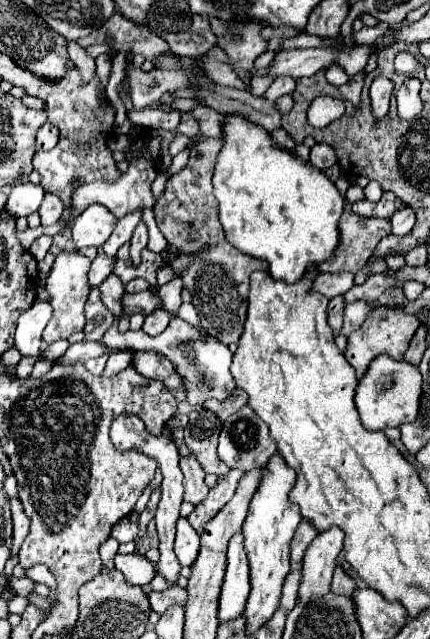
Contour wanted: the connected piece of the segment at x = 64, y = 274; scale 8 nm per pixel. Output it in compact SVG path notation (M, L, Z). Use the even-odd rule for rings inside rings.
M60 252L56 256L52 272L46 278L46 290L50 294L48 302L54 308L54 314L52 314L48 326L44 328L44 334L42 334L46 344L52 344L56 340L68 338L70 334L82 332L82 328L84 328L84 304L86 304L86 298L90 294L90 284L88 284L90 264L92 262L78 252Z

